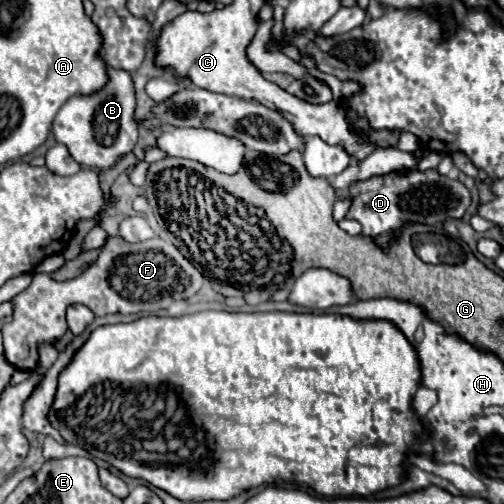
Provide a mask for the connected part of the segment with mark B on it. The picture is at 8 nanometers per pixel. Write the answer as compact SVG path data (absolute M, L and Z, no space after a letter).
M108 67L108 83L102 91L88 97L72 97L56 115L52 133L58 143L64 143L82 167L104 169L112 167L120 157L128 155L136 147L138 127L134 121L134 85L128 71Z

